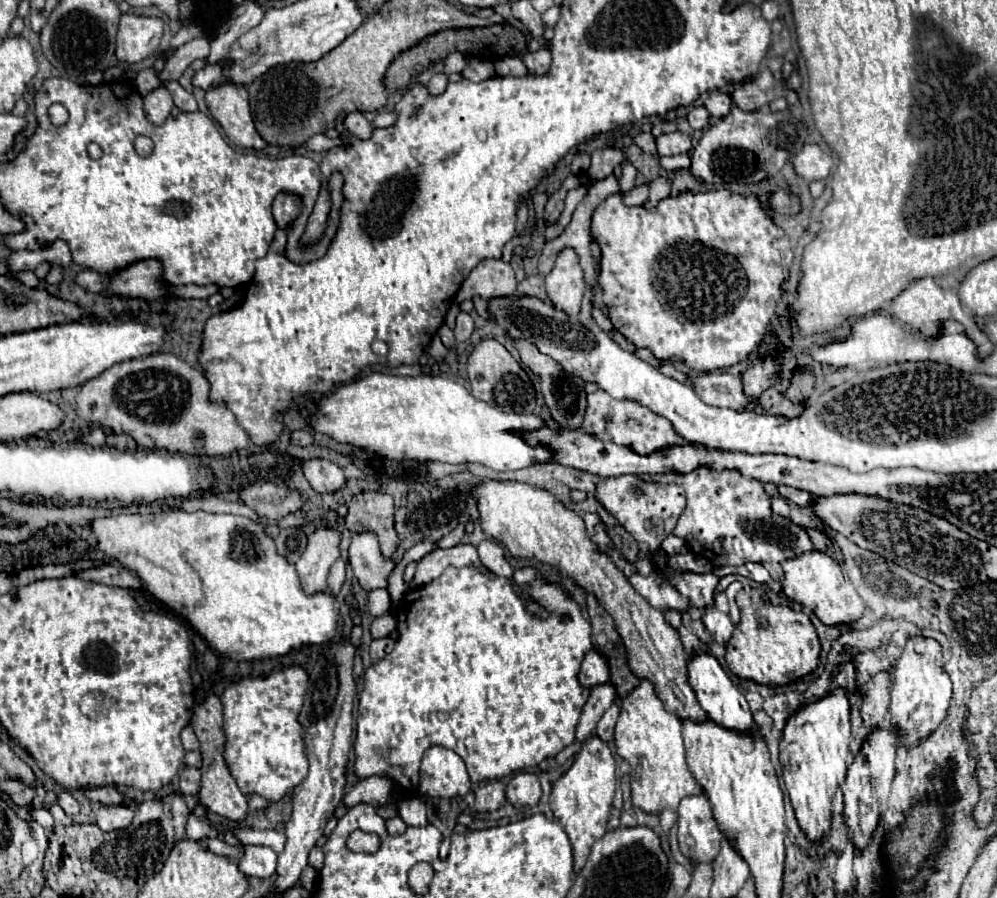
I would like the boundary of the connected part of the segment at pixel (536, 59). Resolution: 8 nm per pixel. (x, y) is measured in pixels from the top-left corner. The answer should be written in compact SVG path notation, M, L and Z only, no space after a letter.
M541 47L535 53L525 53L523 61L525 61L531 75L543 75L543 73L547 73L547 69L551 65L551 49Z

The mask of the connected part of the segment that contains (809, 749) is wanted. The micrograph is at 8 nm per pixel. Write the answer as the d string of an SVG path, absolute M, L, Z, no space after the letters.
M843 687L833 689L825 697L799 707L789 715L779 745L779 761L783 767L783 781L791 797L797 821L809 839L819 839L831 825L831 797L839 783L845 781L847 763L853 759L849 751L849 695Z

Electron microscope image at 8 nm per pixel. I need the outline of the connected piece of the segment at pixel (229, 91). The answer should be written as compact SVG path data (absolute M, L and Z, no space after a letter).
M231 83L211 85L207 89L207 105L231 143L257 151L263 151L267 147L253 125L245 87Z

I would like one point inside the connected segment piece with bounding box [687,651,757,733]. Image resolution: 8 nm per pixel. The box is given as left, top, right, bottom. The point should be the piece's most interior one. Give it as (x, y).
(719, 698)

